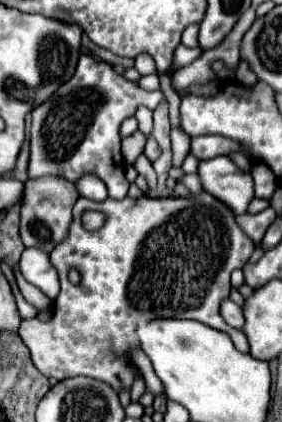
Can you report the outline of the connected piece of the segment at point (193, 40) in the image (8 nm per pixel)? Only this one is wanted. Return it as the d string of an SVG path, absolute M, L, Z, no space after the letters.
M192 24L192 26L188 26L184 32L182 32L182 44L184 46L188 46L188 48L194 48L194 46L198 46L198 24Z

